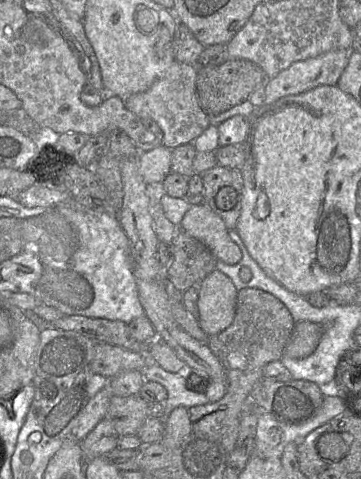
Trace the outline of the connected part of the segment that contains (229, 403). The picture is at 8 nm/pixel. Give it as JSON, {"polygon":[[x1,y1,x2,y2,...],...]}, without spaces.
{"polygon":[[243,288,238,291,236,310,233,322,225,330,208,337,208,347,221,362,225,375,227,391,219,401,188,408,192,432,202,433,217,442,227,453,230,453,239,434,242,414,249,404,249,395,255,384,262,379,264,367,284,355,285,347,291,336,294,320,287,307,274,295,258,288]]}

